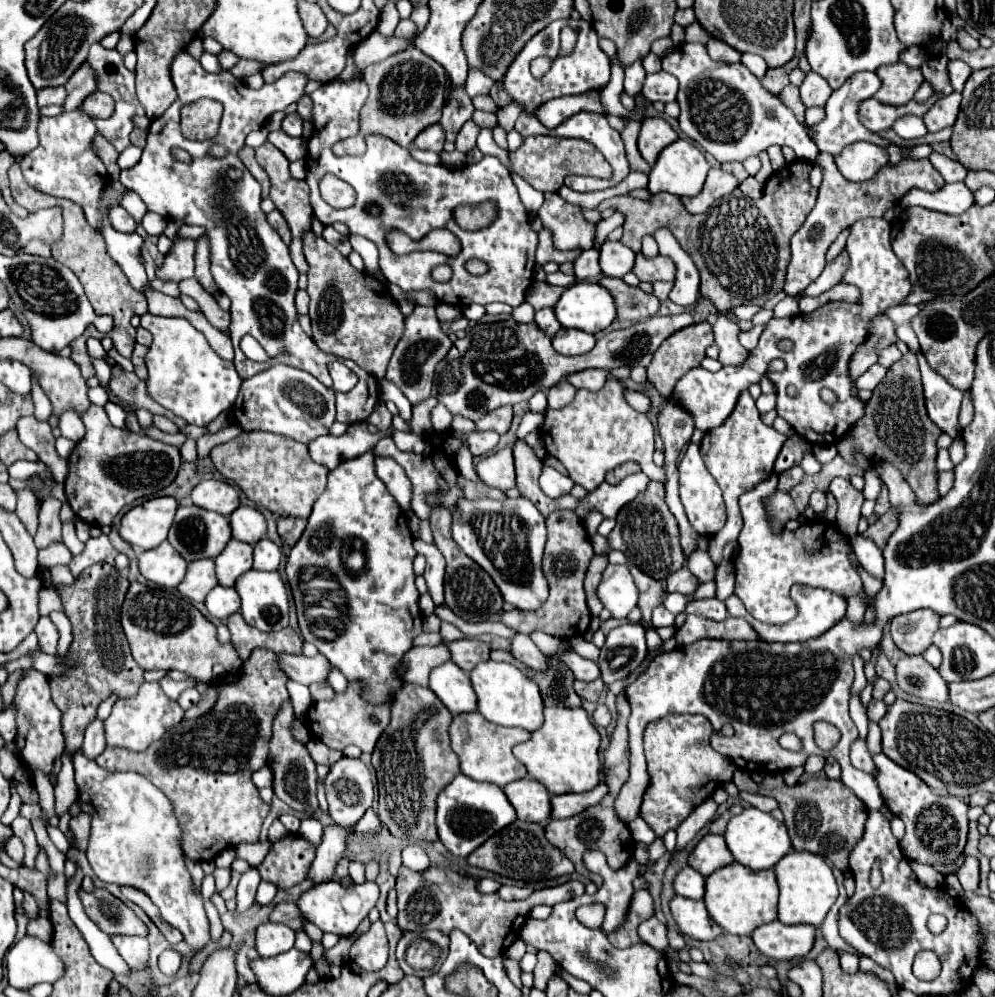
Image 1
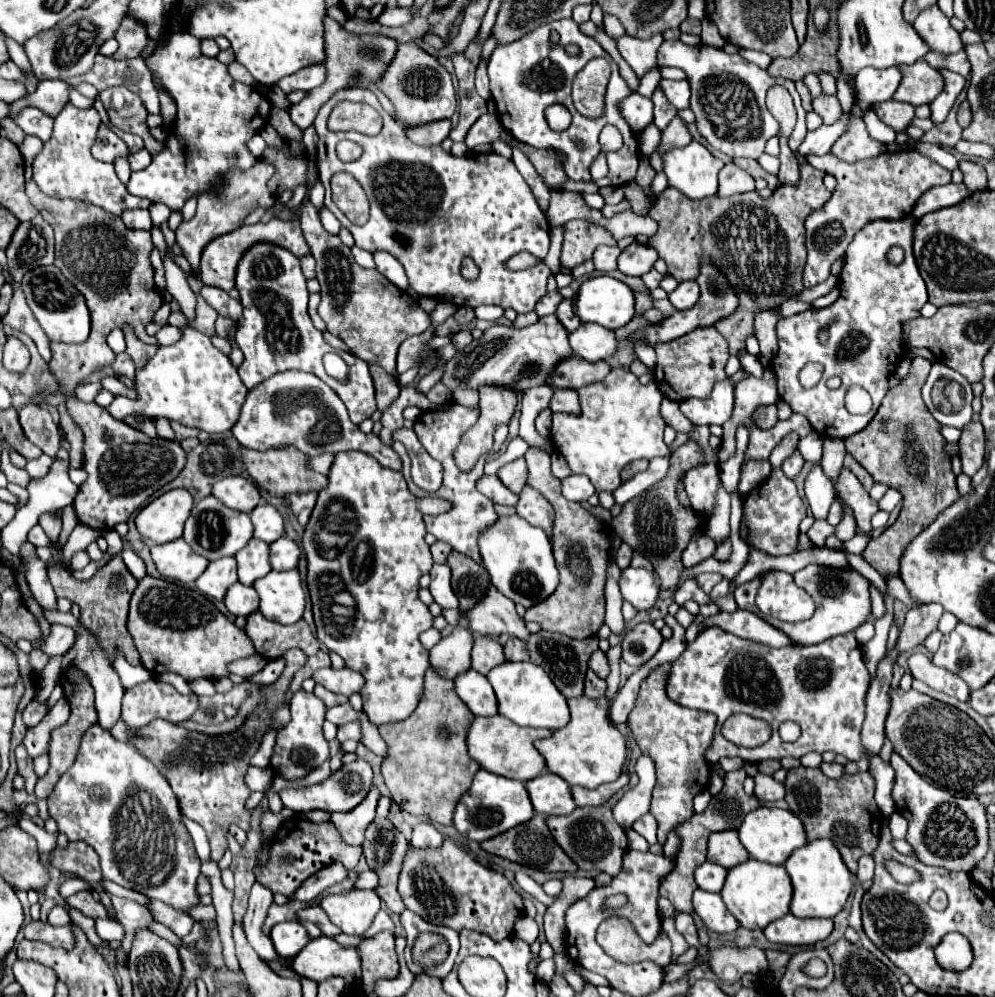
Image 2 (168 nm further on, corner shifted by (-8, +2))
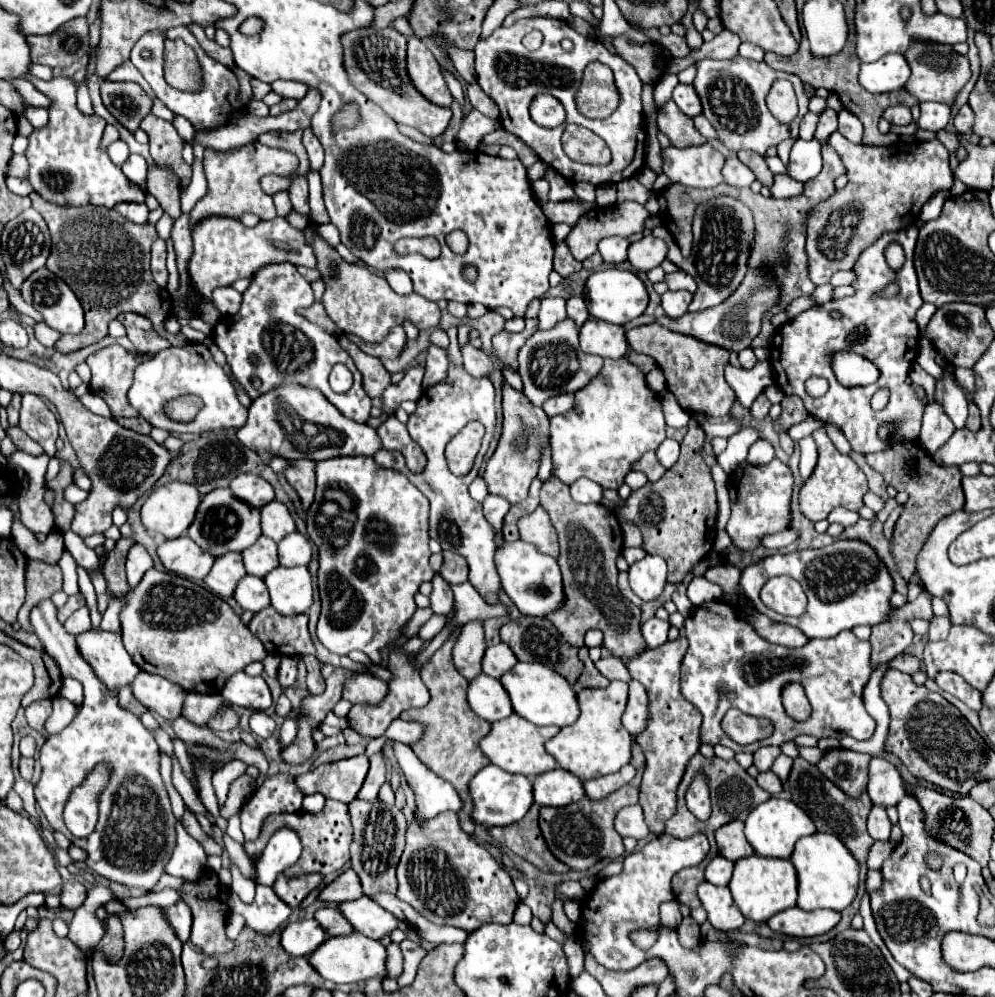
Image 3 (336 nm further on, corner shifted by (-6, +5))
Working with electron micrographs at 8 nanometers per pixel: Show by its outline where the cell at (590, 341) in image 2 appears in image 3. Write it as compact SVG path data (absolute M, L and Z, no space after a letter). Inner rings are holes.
M588 319L580 327L580 347L584 353L620 359L628 351L626 331L620 325L604 323L600 319Z

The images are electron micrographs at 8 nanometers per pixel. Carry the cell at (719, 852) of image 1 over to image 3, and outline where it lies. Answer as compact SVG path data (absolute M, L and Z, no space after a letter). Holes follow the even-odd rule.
M730 821L722 825L716 831L716 843L718 843L718 853L728 857L730 861L738 861L738 859L754 855L754 849L744 835L742 821Z

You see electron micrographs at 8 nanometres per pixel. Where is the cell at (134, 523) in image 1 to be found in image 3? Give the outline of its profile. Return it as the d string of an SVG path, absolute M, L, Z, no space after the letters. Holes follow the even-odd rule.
M166 483L142 505L142 523L150 533L162 533L168 539L176 539L192 525L200 501L202 495L190 483Z

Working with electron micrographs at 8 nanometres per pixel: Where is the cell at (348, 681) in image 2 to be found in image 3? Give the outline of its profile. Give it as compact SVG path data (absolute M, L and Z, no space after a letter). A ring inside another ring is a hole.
M362 673L352 677L352 681L344 685L342 695L352 705L378 705L388 695L388 683L368 673Z

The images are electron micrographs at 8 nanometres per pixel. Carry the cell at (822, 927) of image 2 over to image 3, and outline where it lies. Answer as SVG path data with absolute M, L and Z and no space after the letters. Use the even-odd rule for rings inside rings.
M790 907L768 919L768 925L776 933L792 937L814 937L830 931L840 921L838 911L804 911Z

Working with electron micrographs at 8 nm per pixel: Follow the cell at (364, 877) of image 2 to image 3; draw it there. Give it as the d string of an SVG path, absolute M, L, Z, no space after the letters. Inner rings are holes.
M346 869L340 877L336 877L330 885L326 885L318 899L324 903L346 903L346 901L354 901L360 899L362 893L362 885L360 879L356 877L356 873L352 873L352 869Z

